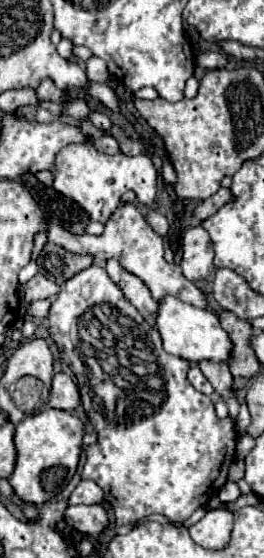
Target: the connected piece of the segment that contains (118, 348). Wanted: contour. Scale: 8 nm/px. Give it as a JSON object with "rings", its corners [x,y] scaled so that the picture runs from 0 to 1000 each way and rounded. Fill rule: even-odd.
{"rings":[[[348,471],[333,482],[288,489],[250,504],[242,522],[220,525],[189,550],[182,593],[227,622],[235,643],[295,679],[311,726],[371,776],[371,790],[326,805],[333,826],[311,855],[386,873],[394,894],[432,912],[447,944],[568,919],[606,919],[652,941],[689,944],[856,866],[864,837],[894,815],[879,754],[871,747],[826,751],[795,711],[720,694],[705,679],[720,654],[614,625],[598,593],[470,536],[455,514],[409,496],[386,475]],[[379,618],[402,629],[379,629]],[[364,640],[371,654],[394,654],[379,640],[402,640],[402,658],[409,640],[424,647],[485,640],[492,654],[545,654],[561,672],[500,672],[477,694],[447,694],[439,722],[409,729],[364,708],[364,697],[417,672],[386,658],[371,665],[379,676],[364,672],[348,661]]]}

